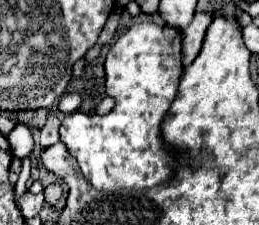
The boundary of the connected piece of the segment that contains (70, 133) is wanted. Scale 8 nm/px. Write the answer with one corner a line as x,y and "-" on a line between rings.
155,22
133,24
107,52
105,90
115,98
115,108
105,116
67,114
59,136
77,158
83,176
93,188
115,192
119,188
153,188
171,180
177,158
163,144
161,120
169,110
183,74
181,32

